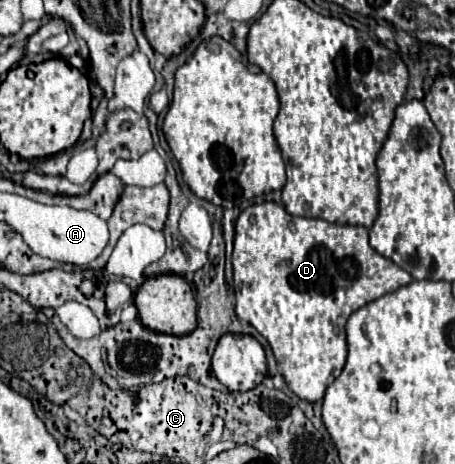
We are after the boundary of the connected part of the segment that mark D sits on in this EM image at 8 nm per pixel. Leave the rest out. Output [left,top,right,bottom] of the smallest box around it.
[232,203,412,403]

